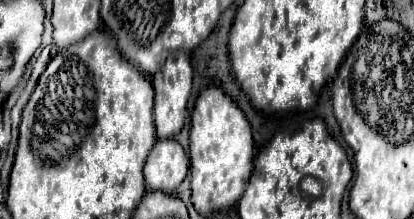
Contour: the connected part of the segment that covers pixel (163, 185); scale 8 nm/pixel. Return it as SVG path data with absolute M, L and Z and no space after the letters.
M175 138L157 140L145 162L147 188L173 194L187 172L187 156L181 144Z

